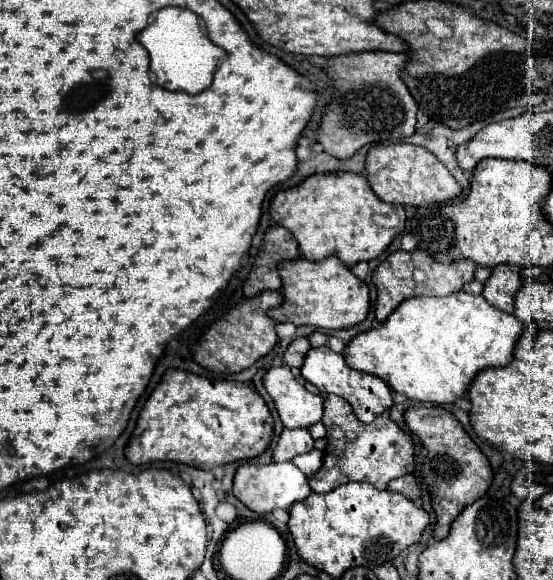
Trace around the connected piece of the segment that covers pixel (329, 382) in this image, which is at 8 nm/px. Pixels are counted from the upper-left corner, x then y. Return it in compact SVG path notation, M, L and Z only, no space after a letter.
M319 347L319 349L309 349L309 353L305 355L305 363L301 367L301 375L313 383L319 391L323 393L335 393L339 397L343 397L355 411L355 415L363 421L363 423L371 423L377 415L385 413L391 405L393 405L393 397L391 397L391 389L389 385L369 373L359 373L351 367L345 365L345 359L341 353L333 353L327 347Z

